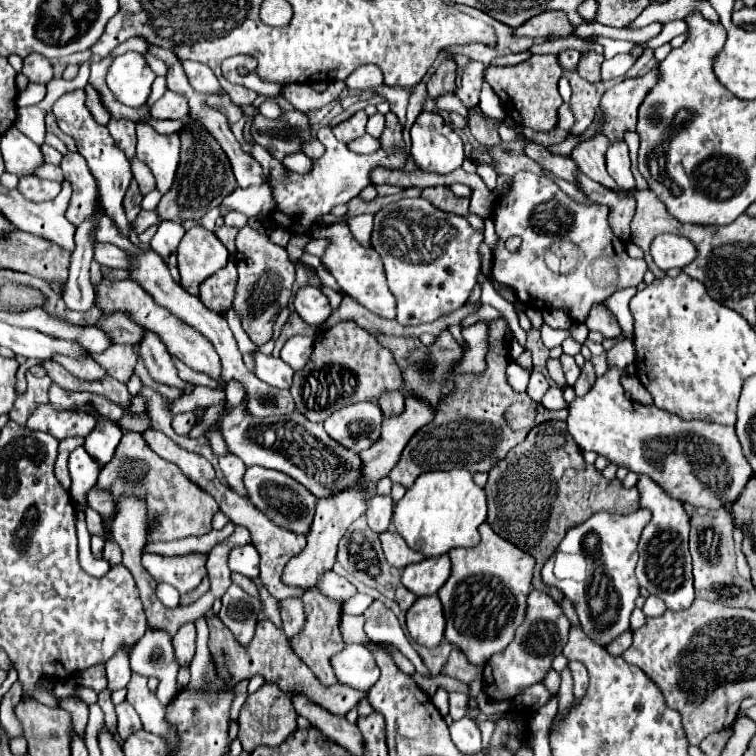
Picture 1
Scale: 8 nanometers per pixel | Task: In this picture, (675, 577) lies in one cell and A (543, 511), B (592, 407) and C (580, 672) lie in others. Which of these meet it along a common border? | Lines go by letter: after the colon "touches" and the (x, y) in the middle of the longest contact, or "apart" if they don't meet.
A: touches (638, 496)
B: touches (661, 487)
C: apart

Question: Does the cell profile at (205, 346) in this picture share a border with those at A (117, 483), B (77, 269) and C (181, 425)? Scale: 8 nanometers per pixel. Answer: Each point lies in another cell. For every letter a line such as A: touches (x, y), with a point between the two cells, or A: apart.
A: apart
B: touches (94, 293)
C: apart

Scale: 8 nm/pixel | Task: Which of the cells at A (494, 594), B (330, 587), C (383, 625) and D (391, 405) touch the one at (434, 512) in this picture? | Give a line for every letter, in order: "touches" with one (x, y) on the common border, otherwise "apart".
A: touches (470, 546)
B: apart
C: apart
D: apart

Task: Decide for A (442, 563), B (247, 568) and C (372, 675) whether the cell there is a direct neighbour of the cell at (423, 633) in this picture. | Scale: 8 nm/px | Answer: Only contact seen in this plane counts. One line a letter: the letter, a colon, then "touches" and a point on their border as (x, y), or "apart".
A: touches (426, 595)
B: apart
C: apart

